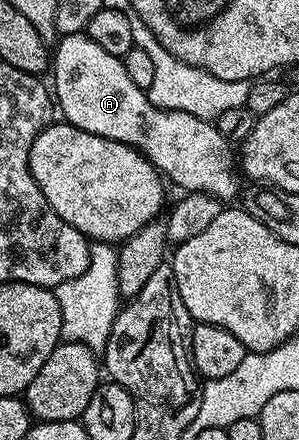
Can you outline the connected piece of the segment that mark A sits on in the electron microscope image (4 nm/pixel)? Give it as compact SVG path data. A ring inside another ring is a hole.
M87 33L65 34L55 43L55 45L56 44L56 50L54 46L54 53L50 58L50 75L52 74L53 83L51 82L51 85L54 87L54 102L58 107L59 113L60 110L64 113L61 114L63 121L69 122L69 124L71 124L74 128L82 128L82 132L94 132L98 136L106 136L110 140L118 140L122 144L134 147L136 150L140 151L145 158L151 160L152 165L160 171L161 175L163 175L163 177L167 179L171 185L173 182L174 185L181 186L181 191L191 192L193 194L209 194L210 196L220 199L221 203L224 204L231 203L228 201L230 201L236 193L236 197L241 193L242 185L240 186L239 180L236 179L236 170L238 174L238 158L237 155L236 158L232 155L232 150L234 150L233 143L227 142L227 140L225 140L222 136L222 132L218 132L218 128L211 121L209 121L209 119L199 118L190 112L159 110L157 106L153 106L152 102L148 99L146 91L142 88L138 88L138 84L134 84L134 80L130 80L130 76L126 73L126 68L124 67L123 58L110 56L110 52L105 52L100 45L94 44L94 40L90 40Z

